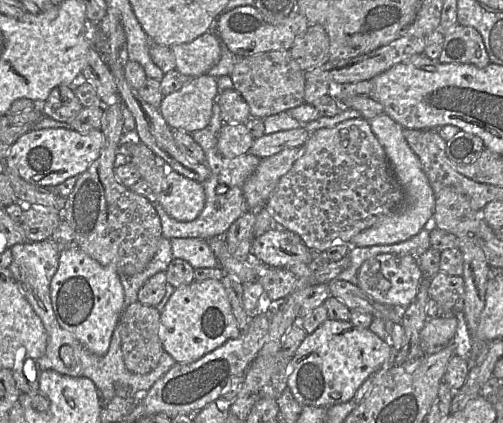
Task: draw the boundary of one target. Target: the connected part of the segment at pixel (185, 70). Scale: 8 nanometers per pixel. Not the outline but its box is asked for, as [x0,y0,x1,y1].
[171,30,221,77]

